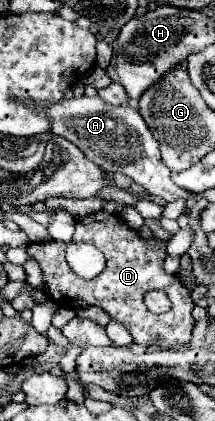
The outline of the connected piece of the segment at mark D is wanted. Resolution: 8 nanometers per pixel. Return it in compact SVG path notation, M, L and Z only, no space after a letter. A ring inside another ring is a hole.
M93 212L75 220L75 234L73 242L91 242L105 254L105 270L95 276L93 280L79 278L65 260L65 242L51 240L51 242L31 242L27 252L35 258L43 270L45 288L51 300L65 308L85 308L87 304L103 308L113 320L119 320L133 336L133 340L141 346L159 346L159 348L177 348L185 346L191 340L193 330L193 316L191 308L193 302L189 298L189 290L181 284L179 276L165 274L163 260L165 260L165 244L159 250L147 246L143 236L129 228L117 214L109 212ZM147 290L165 290L173 308L165 314L153 314L143 304L143 294Z

